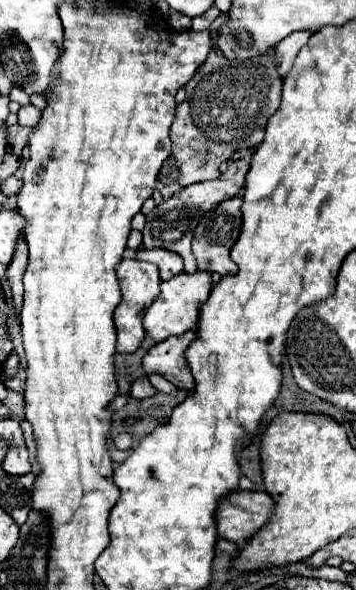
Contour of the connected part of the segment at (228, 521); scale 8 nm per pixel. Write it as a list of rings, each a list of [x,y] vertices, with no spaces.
[[[238,490],[224,498],[218,506],[218,536],[244,546],[258,530],[262,530],[274,514],[274,500],[268,492]]]

